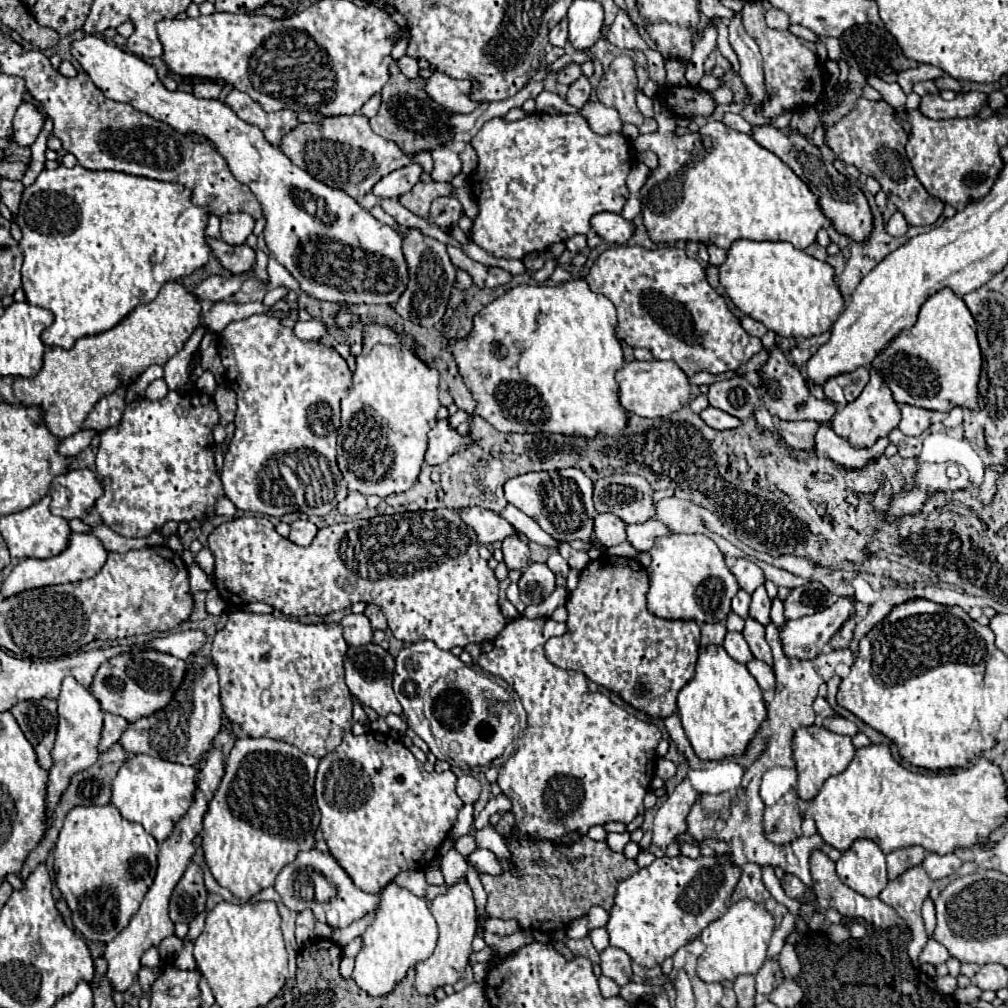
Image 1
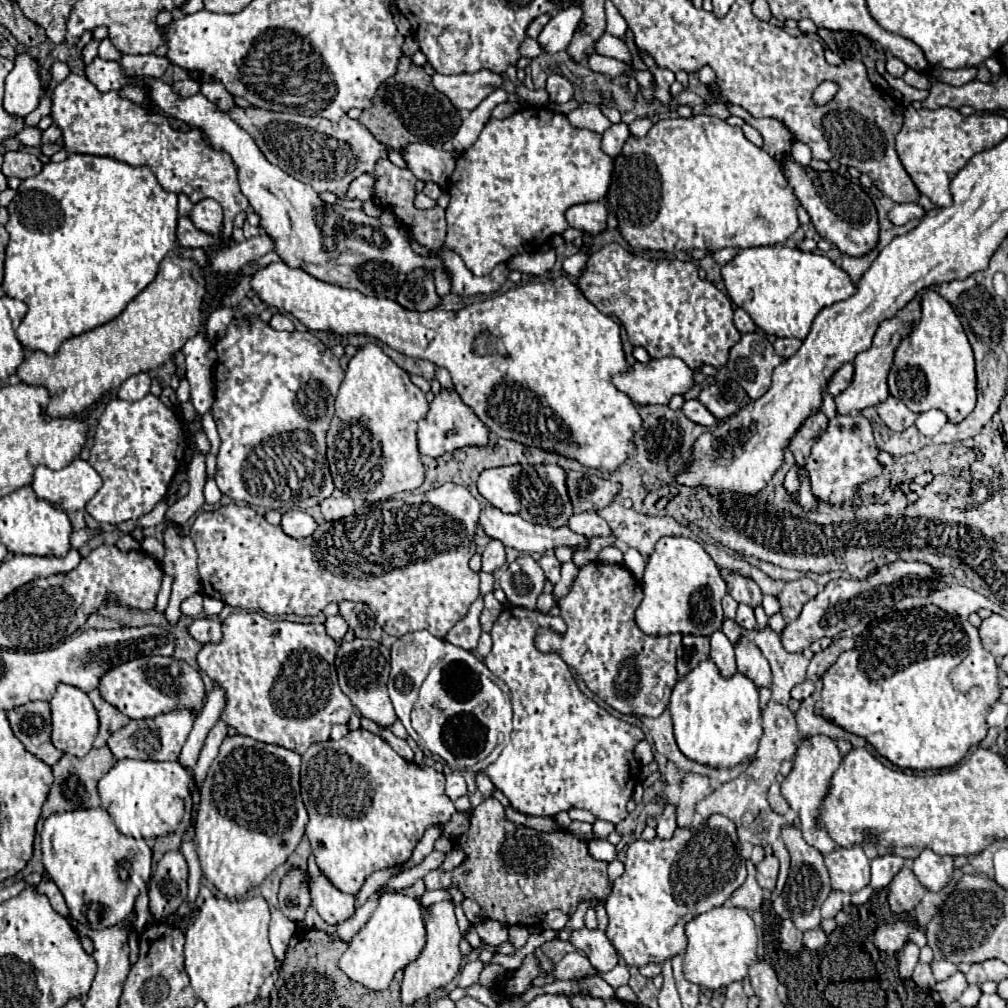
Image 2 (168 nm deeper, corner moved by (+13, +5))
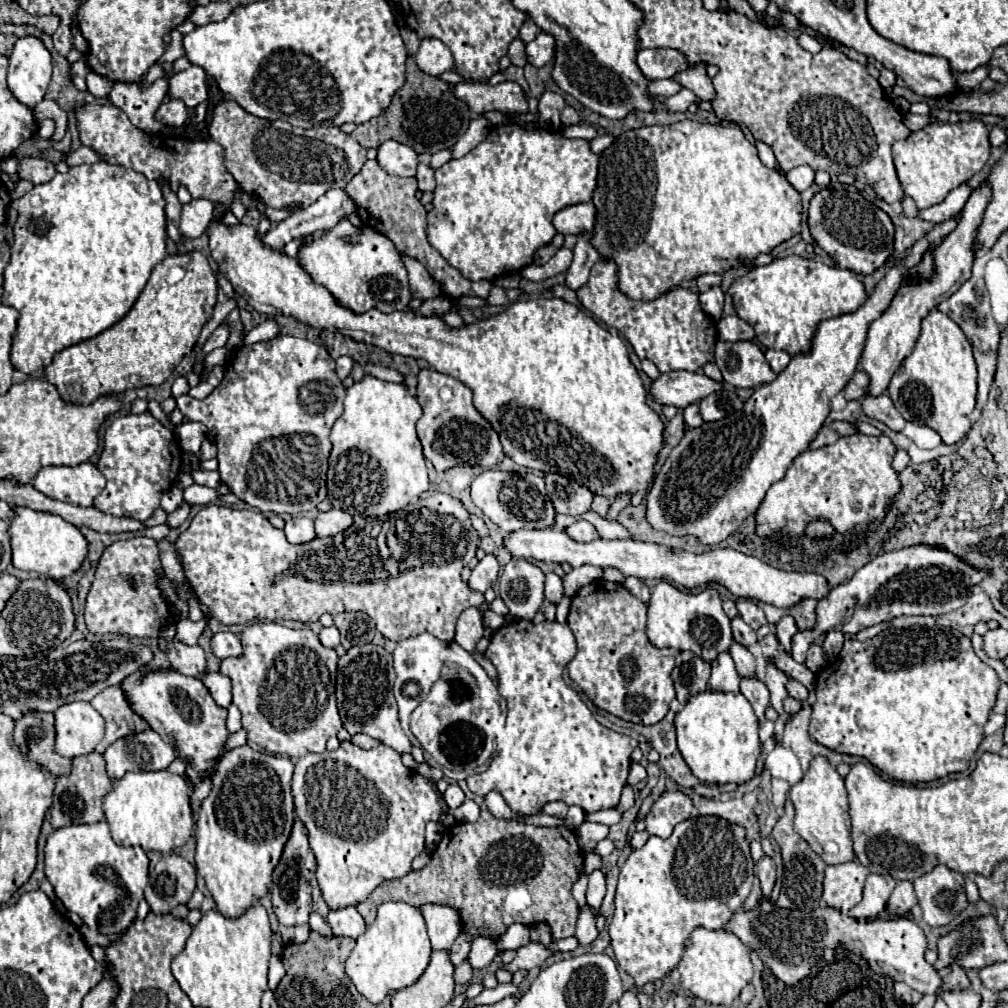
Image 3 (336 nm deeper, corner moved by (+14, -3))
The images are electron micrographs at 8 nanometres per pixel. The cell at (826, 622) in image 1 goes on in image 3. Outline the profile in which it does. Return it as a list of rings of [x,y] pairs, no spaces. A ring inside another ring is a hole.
[[[920,546],[880,554],[860,568],[850,582],[832,588],[826,598],[818,600],[816,626],[810,630],[800,630],[792,638],[794,652],[790,652],[790,656],[794,654],[796,662],[804,662],[808,646],[830,630],[858,634],[872,624],[880,624],[898,616],[940,616],[952,612],[966,602],[966,594],[982,578],[984,572],[972,572],[972,568],[960,564],[956,556],[936,548]]]

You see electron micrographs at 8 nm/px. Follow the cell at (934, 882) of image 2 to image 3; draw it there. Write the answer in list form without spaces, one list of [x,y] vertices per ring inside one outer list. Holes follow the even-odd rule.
[[[938,864],[932,872],[914,880],[914,890],[930,926],[942,926],[966,908],[964,876]]]

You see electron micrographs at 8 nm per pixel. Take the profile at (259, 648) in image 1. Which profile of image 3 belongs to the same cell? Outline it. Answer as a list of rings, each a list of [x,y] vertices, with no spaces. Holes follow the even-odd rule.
[[[276,622],[246,626],[240,642],[242,656],[224,658],[220,674],[232,680],[234,704],[242,712],[248,740],[294,760],[308,752],[324,752],[328,738],[342,730],[334,696],[338,654],[324,648],[312,630],[292,630]]]

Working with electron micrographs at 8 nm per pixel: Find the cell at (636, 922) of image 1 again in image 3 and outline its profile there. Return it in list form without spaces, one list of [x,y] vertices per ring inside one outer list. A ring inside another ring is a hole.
[[[698,816],[680,822],[670,838],[662,840],[658,836],[650,836],[644,848],[630,852],[618,878],[616,910],[610,922],[610,938],[620,968],[624,968],[638,986],[656,982],[664,978],[670,968],[678,966],[692,928],[724,928],[734,910],[738,910],[748,898],[754,880],[754,862],[744,834],[744,828],[720,820],[718,816]]]

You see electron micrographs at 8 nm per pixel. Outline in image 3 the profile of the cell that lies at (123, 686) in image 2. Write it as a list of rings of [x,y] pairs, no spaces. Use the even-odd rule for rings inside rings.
[[[144,670],[134,672],[120,682],[120,690],[130,708],[148,722],[148,726],[176,744],[178,758],[188,762],[188,778],[194,786],[192,804],[200,806],[210,792],[210,778],[200,780],[202,772],[212,768],[212,762],[222,754],[222,746],[230,736],[226,730],[226,710],[218,708],[208,688],[198,678],[184,676],[176,670]]]

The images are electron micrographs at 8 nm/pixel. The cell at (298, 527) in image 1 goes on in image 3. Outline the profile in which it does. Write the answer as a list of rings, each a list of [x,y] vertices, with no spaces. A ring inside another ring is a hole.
[[[290,516],[290,518],[286,518],[284,534],[286,534],[290,544],[310,542],[312,538],[316,538],[314,522],[310,518],[306,518],[306,516]]]

